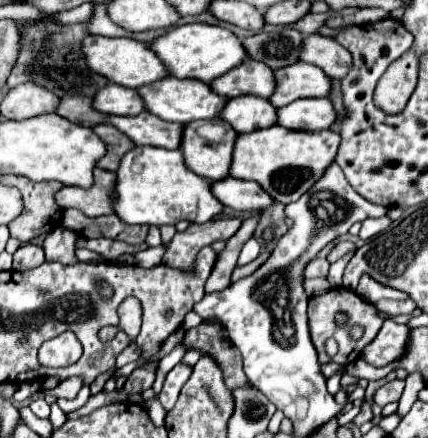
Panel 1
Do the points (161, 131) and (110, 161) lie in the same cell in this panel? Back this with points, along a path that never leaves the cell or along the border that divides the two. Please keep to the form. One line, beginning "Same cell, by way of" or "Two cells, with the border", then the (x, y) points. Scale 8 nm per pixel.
Two cells, with the border (107, 123), (120, 130), (125, 137), (129, 138), (129, 141), (133, 142), (135, 147)

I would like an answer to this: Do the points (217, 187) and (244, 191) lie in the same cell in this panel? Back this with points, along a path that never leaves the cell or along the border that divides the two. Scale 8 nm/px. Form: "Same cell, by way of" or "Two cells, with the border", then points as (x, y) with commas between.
Same cell, by way of (231, 189)

